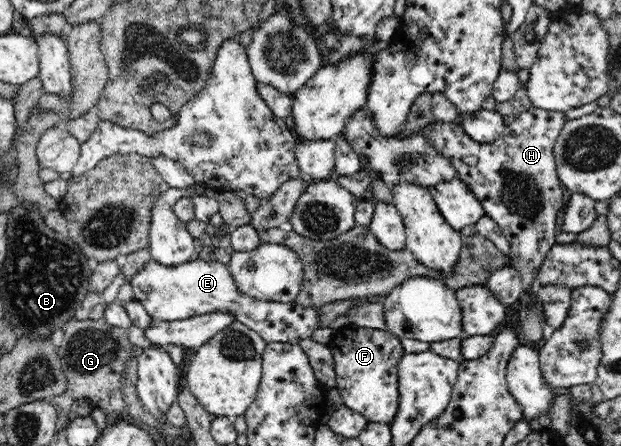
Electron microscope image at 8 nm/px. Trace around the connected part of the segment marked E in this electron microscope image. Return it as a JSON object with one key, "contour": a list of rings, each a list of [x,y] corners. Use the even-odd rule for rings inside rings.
{"contour":[[[196,256],[187,263],[165,266],[151,258],[129,282],[134,293],[133,301],[141,303],[151,318],[163,322],[187,319],[214,311],[227,312],[235,316],[235,321],[256,331],[266,342],[290,344],[311,338],[311,333],[321,328],[319,307],[301,307],[294,301],[281,303],[247,297],[235,285],[228,265],[217,260],[205,261]]]}

